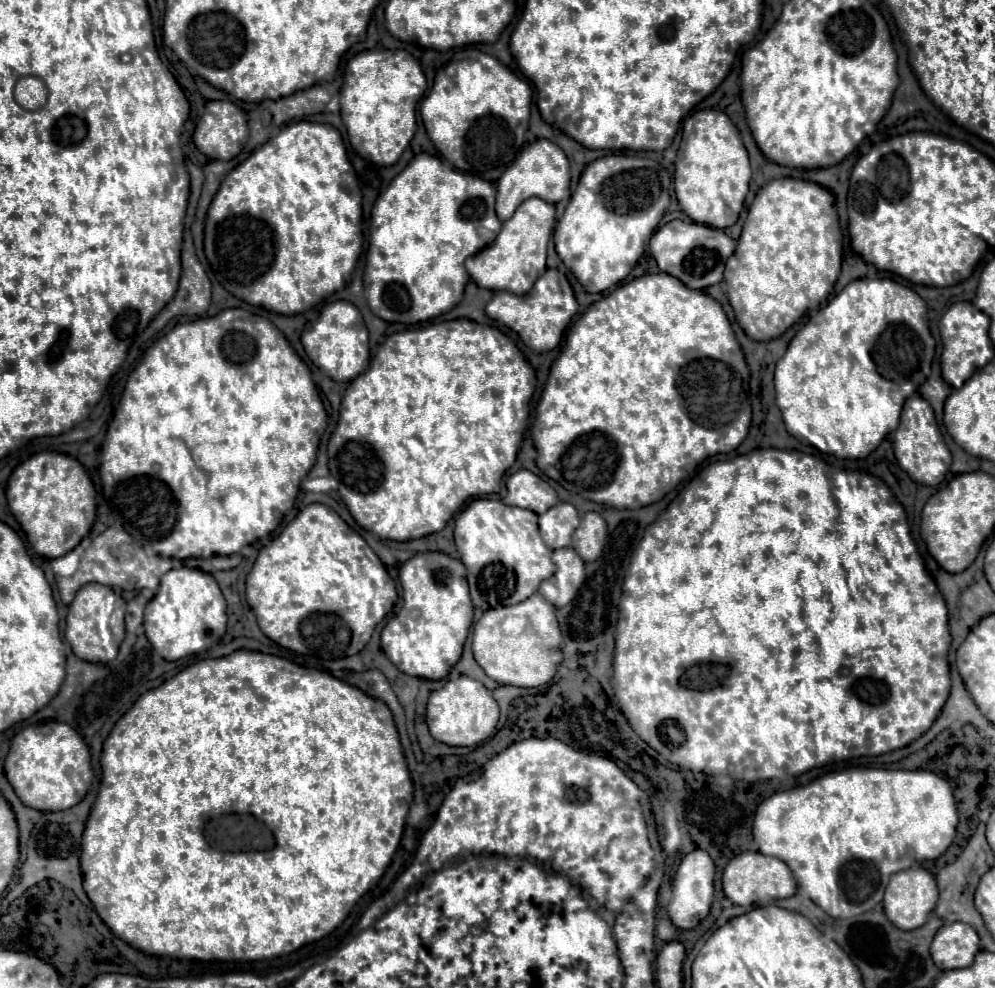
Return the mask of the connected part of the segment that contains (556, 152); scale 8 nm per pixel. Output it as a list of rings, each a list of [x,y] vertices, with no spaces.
[[[538,139],[538,141],[530,143],[528,147],[524,147],[524,151],[516,159],[516,163],[512,163],[512,167],[508,167],[504,171],[504,175],[498,179],[496,189],[498,189],[496,215],[502,221],[510,219],[514,215],[516,207],[530,197],[540,197],[546,203],[558,203],[562,199],[568,199],[570,197],[570,165],[568,165],[568,159],[556,143],[552,143],[548,139]]]

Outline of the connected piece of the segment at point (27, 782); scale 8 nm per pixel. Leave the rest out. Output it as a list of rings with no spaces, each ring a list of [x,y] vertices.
[[[60,721],[22,729],[12,739],[4,771],[20,801],[38,811],[62,811],[74,807],[84,799],[94,779],[88,745],[70,725]]]

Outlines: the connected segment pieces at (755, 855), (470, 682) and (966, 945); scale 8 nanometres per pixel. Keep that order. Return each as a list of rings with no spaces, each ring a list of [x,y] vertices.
[[[748,851],[732,857],[722,873],[722,887],[726,897],[736,905],[754,905],[764,899],[784,899],[794,895],[796,883],[788,865],[776,857],[766,857],[758,851]]]
[[[466,675],[450,679],[442,689],[432,691],[426,707],[426,723],[430,727],[430,735],[436,741],[454,747],[470,747],[488,739],[496,729],[498,715],[498,703],[492,693],[480,681]]]
[[[948,923],[940,927],[930,945],[930,955],[942,971],[970,967],[978,951],[978,933],[968,923]]]

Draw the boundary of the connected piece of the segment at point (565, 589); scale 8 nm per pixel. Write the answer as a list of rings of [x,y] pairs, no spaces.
[[[572,547],[556,549],[552,555],[556,573],[540,583],[538,593],[544,595],[554,607],[568,605],[584,583],[584,561]]]

